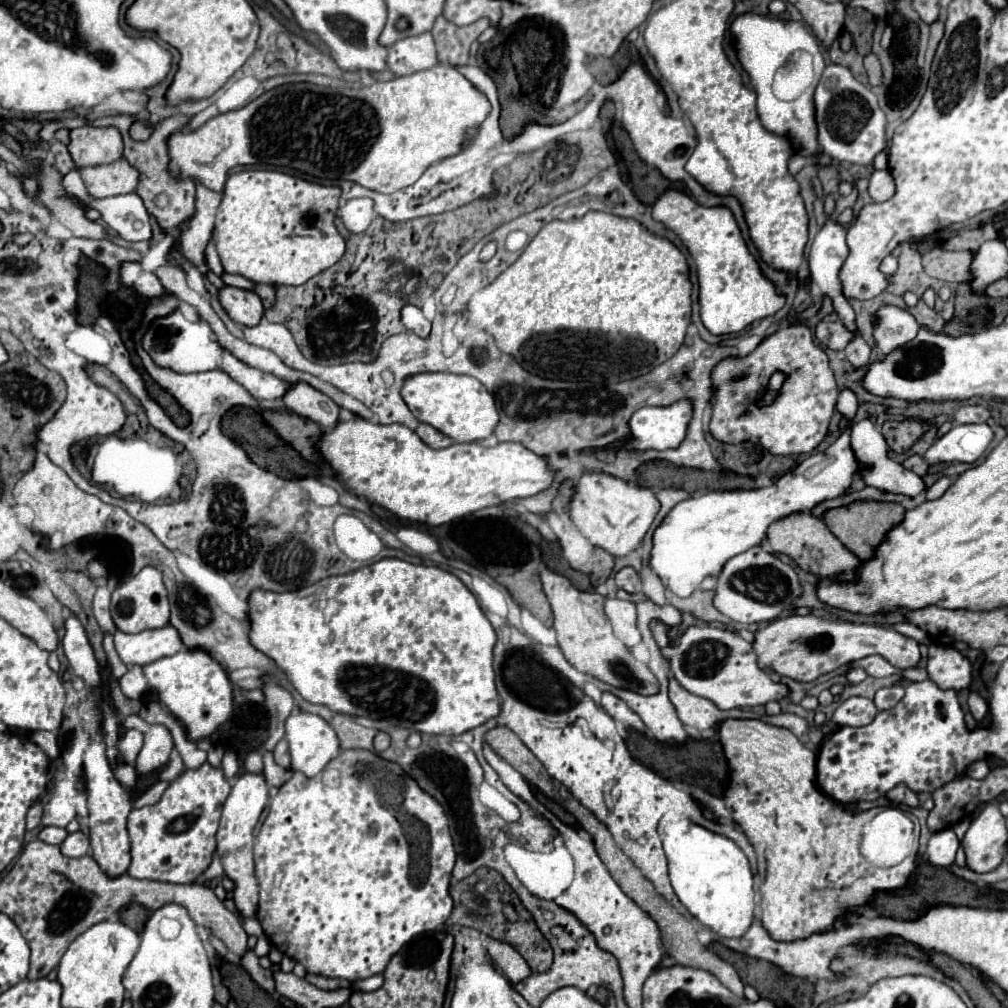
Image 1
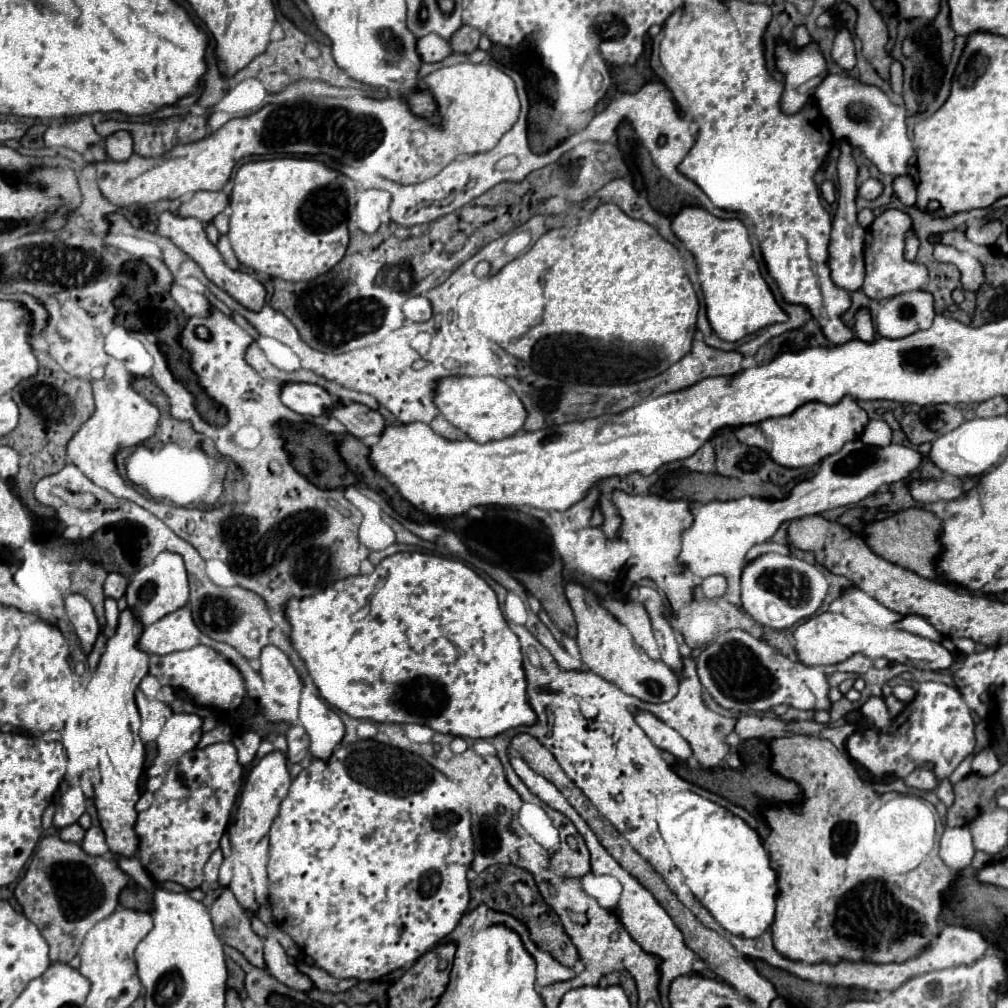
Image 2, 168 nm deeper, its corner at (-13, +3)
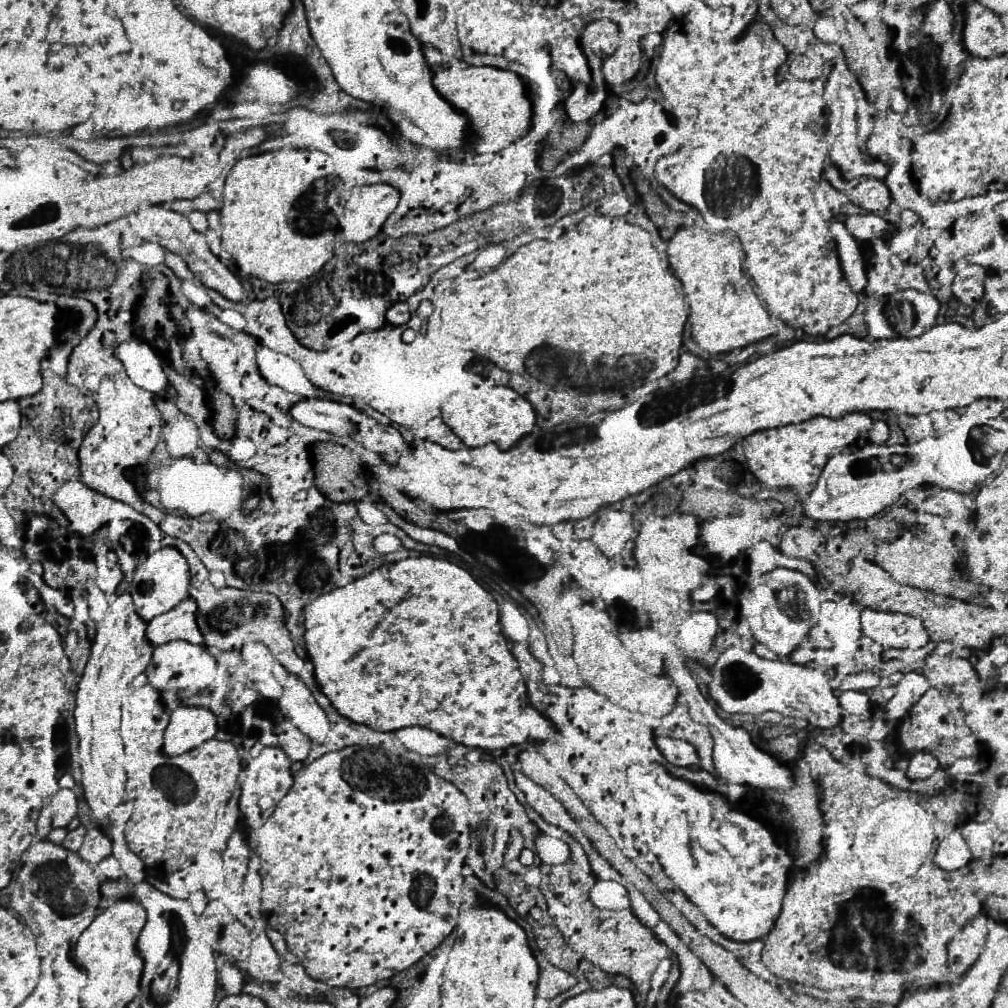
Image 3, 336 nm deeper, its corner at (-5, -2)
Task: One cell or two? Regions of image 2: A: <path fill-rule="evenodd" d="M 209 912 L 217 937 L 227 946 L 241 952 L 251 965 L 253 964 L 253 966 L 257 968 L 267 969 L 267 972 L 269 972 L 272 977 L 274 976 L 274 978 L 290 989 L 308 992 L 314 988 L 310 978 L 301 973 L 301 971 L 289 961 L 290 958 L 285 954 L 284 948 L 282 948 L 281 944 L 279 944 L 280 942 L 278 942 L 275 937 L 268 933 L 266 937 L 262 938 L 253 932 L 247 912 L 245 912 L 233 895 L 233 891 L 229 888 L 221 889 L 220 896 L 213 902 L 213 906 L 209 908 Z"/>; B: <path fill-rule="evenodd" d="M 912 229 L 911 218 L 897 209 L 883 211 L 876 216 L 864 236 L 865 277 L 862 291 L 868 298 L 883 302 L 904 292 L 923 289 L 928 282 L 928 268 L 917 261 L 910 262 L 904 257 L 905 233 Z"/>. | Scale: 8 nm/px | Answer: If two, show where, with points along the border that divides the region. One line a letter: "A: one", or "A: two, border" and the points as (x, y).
A: two, border (264, 938), (262, 958), (266, 968)
B: one

